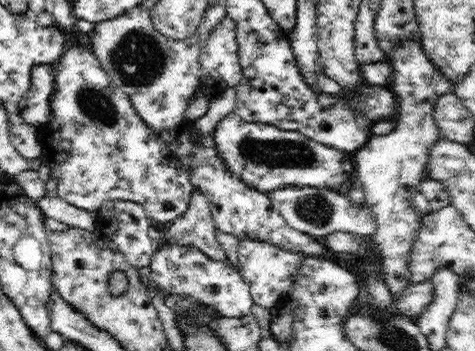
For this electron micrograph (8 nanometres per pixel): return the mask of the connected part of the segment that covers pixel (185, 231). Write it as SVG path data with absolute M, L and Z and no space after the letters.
M193 187L187 211L177 220L171 221L159 244L192 245L205 252L209 258L229 264L229 257L215 238L215 230L208 198Z

